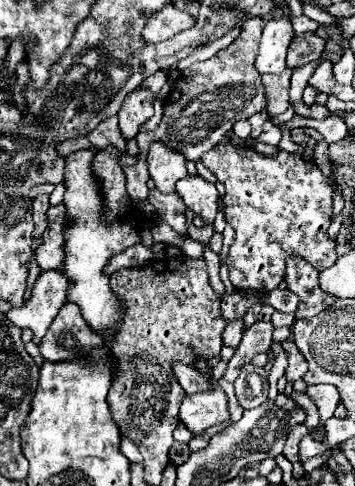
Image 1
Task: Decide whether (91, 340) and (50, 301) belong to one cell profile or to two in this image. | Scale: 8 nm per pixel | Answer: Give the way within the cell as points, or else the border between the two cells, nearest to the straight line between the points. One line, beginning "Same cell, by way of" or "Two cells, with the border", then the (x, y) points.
Two cells, with the border (39, 345), (43, 341), (45, 334), (47, 334), (49, 326), (53, 323), (54, 317), (59, 313), (61, 306), (67, 301)

